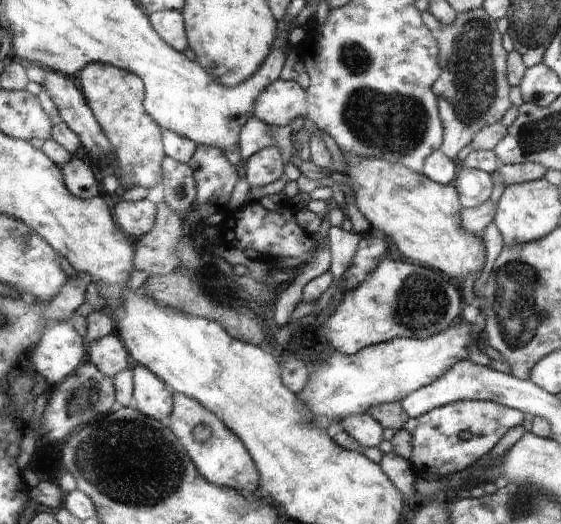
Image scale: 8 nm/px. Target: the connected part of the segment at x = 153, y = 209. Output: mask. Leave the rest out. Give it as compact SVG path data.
M144 199L139 202L118 202L114 206L117 222L123 227L126 234L132 234L132 237L142 238L156 224L158 216L158 204Z

